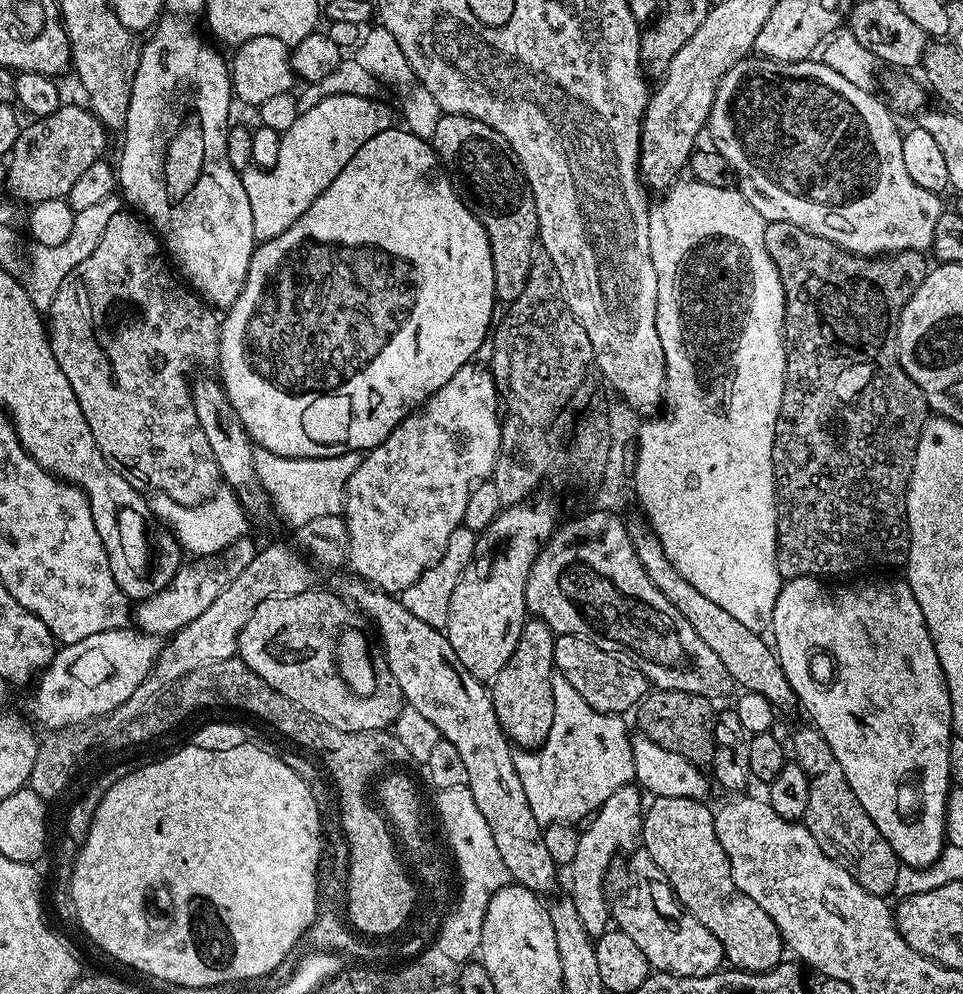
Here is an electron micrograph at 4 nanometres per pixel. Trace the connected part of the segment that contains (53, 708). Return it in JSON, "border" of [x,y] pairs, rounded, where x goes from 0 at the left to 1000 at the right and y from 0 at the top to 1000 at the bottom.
{"border":[[[119,632],[106,638],[93,638],[93,642],[85,642],[85,646],[67,648],[36,685],[32,693],[33,701],[29,704],[29,716],[44,731],[50,732],[46,734],[65,734],[99,726],[102,721],[114,718],[123,710],[127,710],[131,702],[135,702],[135,698],[139,698],[143,690],[147,690],[150,683],[162,671],[167,651],[167,641],[155,640],[152,636],[133,632]]]}

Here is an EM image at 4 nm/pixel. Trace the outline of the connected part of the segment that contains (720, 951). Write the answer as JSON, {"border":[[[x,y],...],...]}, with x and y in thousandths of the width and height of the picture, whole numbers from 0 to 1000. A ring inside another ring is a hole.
{"border":[[[660,855],[653,861],[649,869],[641,868],[631,875],[629,896],[639,933],[658,944],[680,977],[717,982],[749,977],[754,966],[750,948],[719,918],[710,916],[692,879],[683,875],[673,857]]]}

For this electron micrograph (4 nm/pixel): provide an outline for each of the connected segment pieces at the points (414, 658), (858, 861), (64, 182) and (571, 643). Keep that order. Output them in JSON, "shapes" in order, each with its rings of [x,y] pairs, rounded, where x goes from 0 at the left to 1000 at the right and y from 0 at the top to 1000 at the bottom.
{"shapes":[[[[361,577],[347,592],[353,603],[358,604],[373,619],[375,616],[380,623],[390,627],[403,676],[420,699],[418,707],[434,714],[434,718],[439,718],[444,725],[451,726],[458,741],[475,753],[476,760],[484,771],[484,791],[492,803],[492,811],[501,815],[501,823],[505,823],[505,831],[509,831],[509,839],[513,839],[513,851],[517,851],[517,859],[521,859],[521,867],[525,867],[529,882],[544,893],[549,893],[551,897],[566,899],[565,897],[571,896],[577,889],[579,870],[575,863],[571,863],[564,832],[559,823],[555,823],[550,807],[546,807],[546,795],[542,791],[538,765],[537,762],[532,762],[533,749],[517,726],[508,693],[496,681],[488,678],[488,674],[484,674],[480,666],[476,666],[476,658],[471,658],[471,650],[467,650],[464,639],[458,633],[442,630],[442,626],[430,622],[430,618],[426,618],[426,614],[422,614],[422,610],[417,610],[415,603],[408,597],[388,592],[369,577]]],[[[831,732],[820,744],[820,757],[826,768],[833,771],[837,783],[841,787],[841,807],[837,807],[837,815],[833,828],[841,834],[847,849],[879,874],[886,883],[903,899],[921,902],[929,898],[933,875],[937,871],[935,864],[928,859],[924,847],[916,843],[912,831],[895,815],[895,807],[883,795],[883,787],[879,787],[879,779],[874,775],[874,767],[866,763],[866,755],[862,755],[862,746],[846,732]]],[[[67,104],[56,116],[34,120],[30,129],[29,126],[22,128],[19,143],[12,148],[7,162],[7,196],[26,201],[29,207],[65,201],[73,187],[109,156],[113,130],[94,109],[83,105]]],[[[577,640],[575,646],[575,672],[586,679],[588,686],[604,698],[604,702],[619,716],[648,718],[659,713],[665,705],[673,699],[675,689],[668,678],[651,668],[642,660],[633,659],[629,654],[617,650],[609,642],[599,640]]]]}

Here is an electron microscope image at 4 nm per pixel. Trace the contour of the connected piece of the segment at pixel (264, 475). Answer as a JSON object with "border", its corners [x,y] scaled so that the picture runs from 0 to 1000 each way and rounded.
{"border":[[[266,451],[264,465],[266,476],[272,485],[272,489],[278,494],[278,501],[282,504],[286,514],[291,514],[291,519],[299,527],[304,527],[304,532],[310,533],[318,529],[318,525],[326,525],[326,521],[335,519],[351,519],[357,513],[357,494],[363,485],[363,477],[372,473],[376,459],[372,455],[360,455],[354,459],[343,461],[297,461],[285,457],[275,451]]]}

